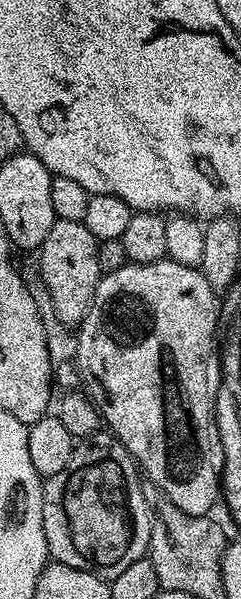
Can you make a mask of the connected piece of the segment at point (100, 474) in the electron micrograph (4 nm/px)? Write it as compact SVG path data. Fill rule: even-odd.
M102 434L75 442L68 465L45 480L42 524L46 550L53 562L109 581L147 554L151 518L134 458L113 434Z

